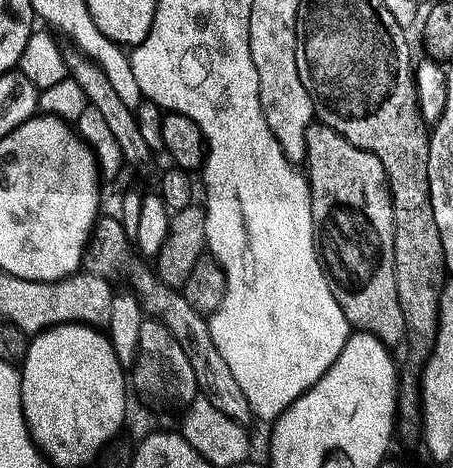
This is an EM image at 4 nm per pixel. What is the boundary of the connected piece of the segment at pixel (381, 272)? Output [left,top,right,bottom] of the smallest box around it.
[305,124,408,348]

